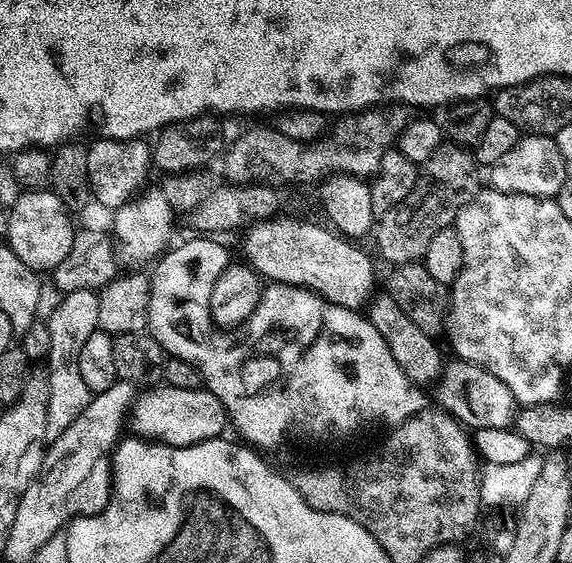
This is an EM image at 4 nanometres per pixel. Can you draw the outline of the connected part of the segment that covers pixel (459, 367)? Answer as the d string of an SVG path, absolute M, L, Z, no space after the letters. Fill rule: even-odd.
M454 357L443 366L438 374L436 382L433 384L434 395L432 391L432 399L434 399L439 408L446 414L457 419L463 427L479 431L480 429L504 429L511 426L516 419L516 400L513 393L508 389L508 385L504 385L504 381L500 381L500 377L492 377L492 373L488 373L488 369L484 369L475 363L469 363L463 359Z

